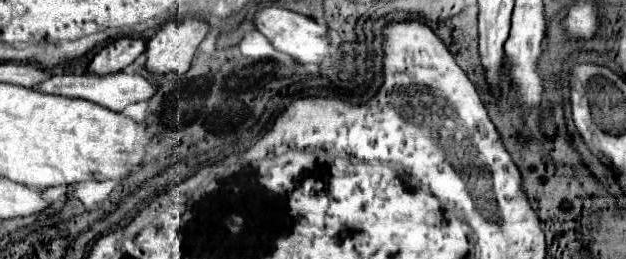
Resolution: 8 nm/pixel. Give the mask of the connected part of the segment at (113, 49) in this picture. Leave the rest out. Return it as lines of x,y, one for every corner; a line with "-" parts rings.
118,38
104,46
92,60
90,72
94,74
114,74
130,66
146,50
146,40
142,38

